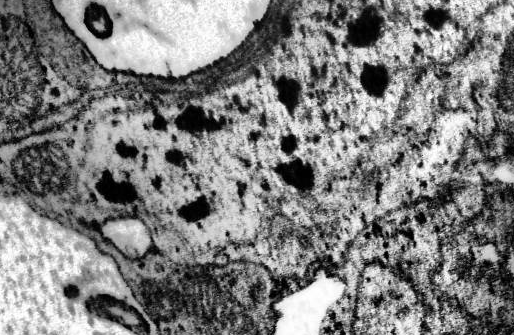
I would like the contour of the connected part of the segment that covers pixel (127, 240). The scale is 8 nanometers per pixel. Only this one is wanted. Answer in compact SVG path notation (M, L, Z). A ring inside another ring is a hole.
M124 216L124 218L106 220L100 226L100 232L130 260L142 258L154 246L150 230L144 224L144 220L140 220L140 218Z

